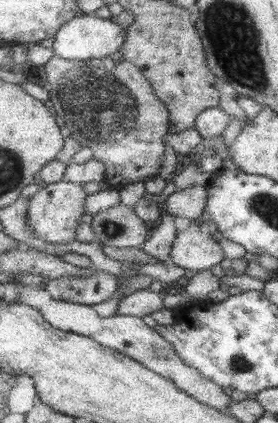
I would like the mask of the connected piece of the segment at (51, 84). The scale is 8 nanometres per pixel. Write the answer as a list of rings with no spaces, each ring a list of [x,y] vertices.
[[[118,52],[103,59],[85,59],[85,61],[65,59],[56,53],[49,60],[49,63],[45,65],[45,74],[47,75],[46,82],[48,83],[49,99],[54,105],[53,110],[57,114],[60,122],[69,128],[71,135],[76,141],[79,139],[77,141],[79,145],[82,145],[83,148],[89,147],[94,152],[94,158],[102,161],[106,165],[106,178],[104,182],[106,183],[107,189],[123,189],[127,183],[145,182],[148,179],[153,179],[153,177],[160,175],[166,160],[165,153],[167,145],[165,143],[165,137],[171,132],[172,113],[170,112],[170,107],[155,93],[153,87],[151,87],[151,81],[123,53]]]

